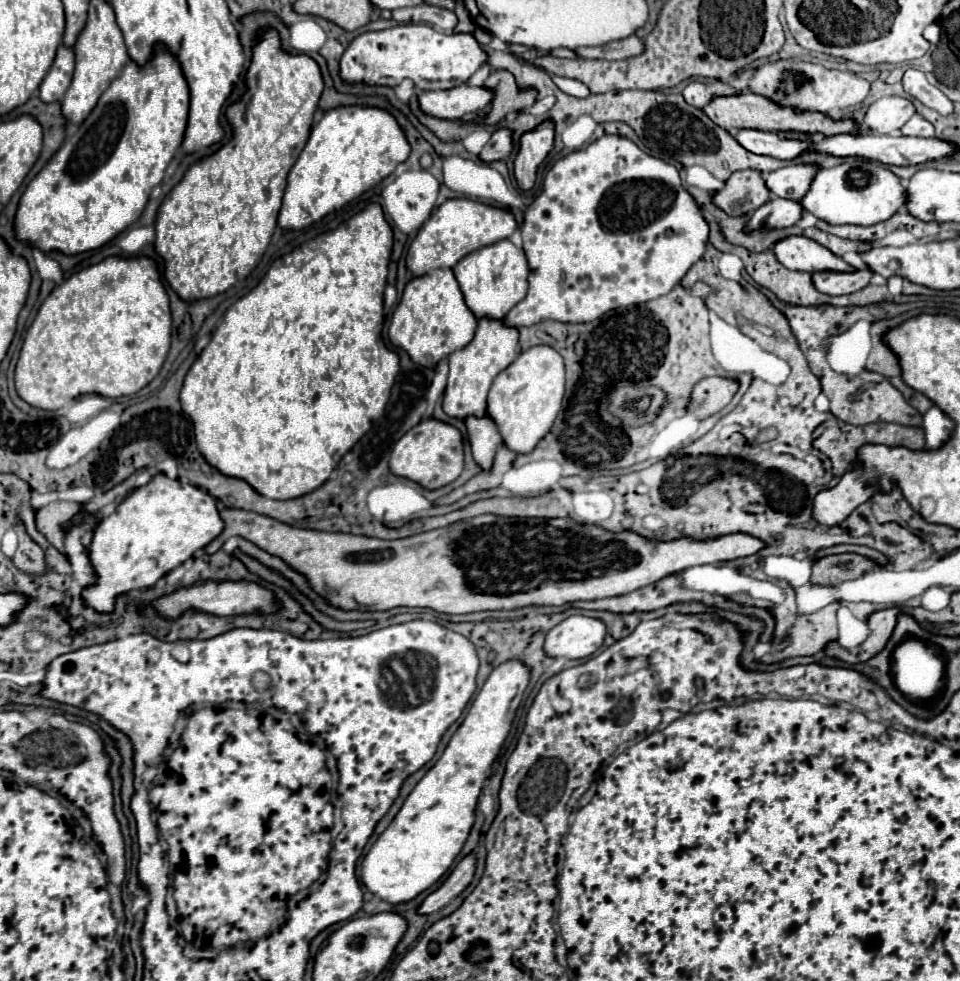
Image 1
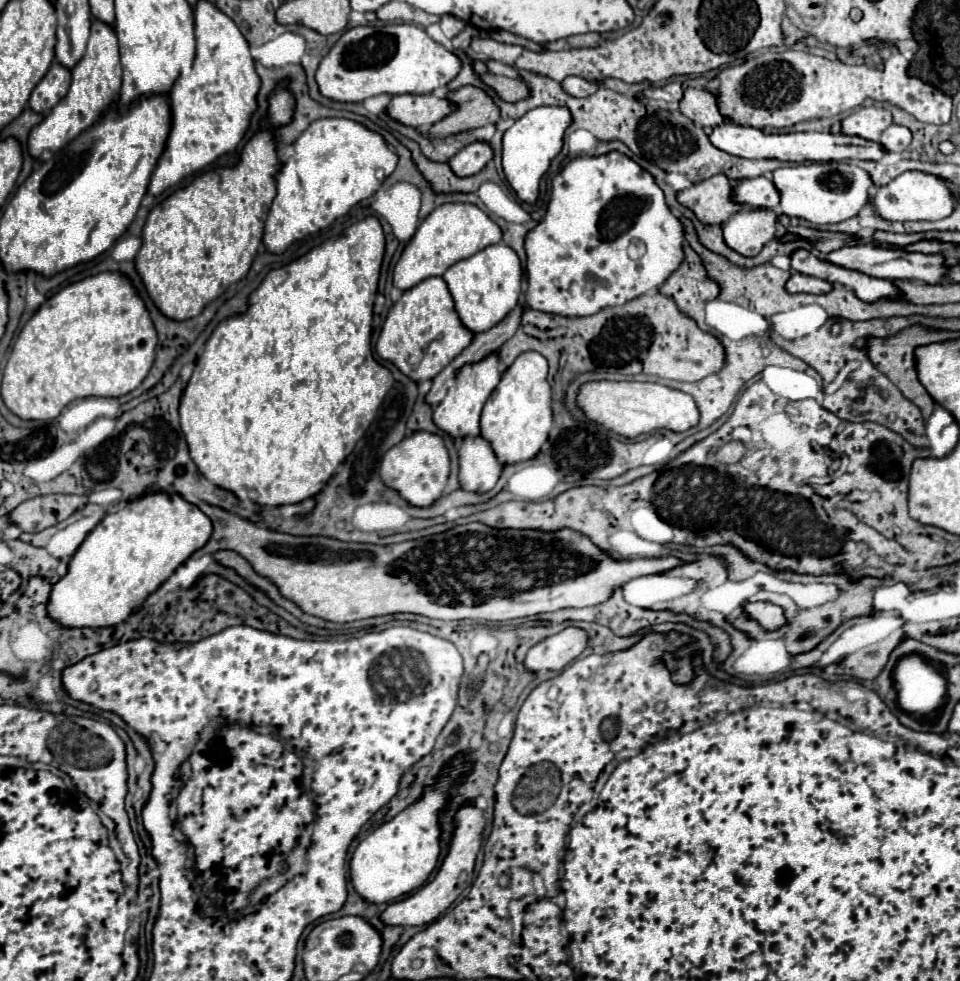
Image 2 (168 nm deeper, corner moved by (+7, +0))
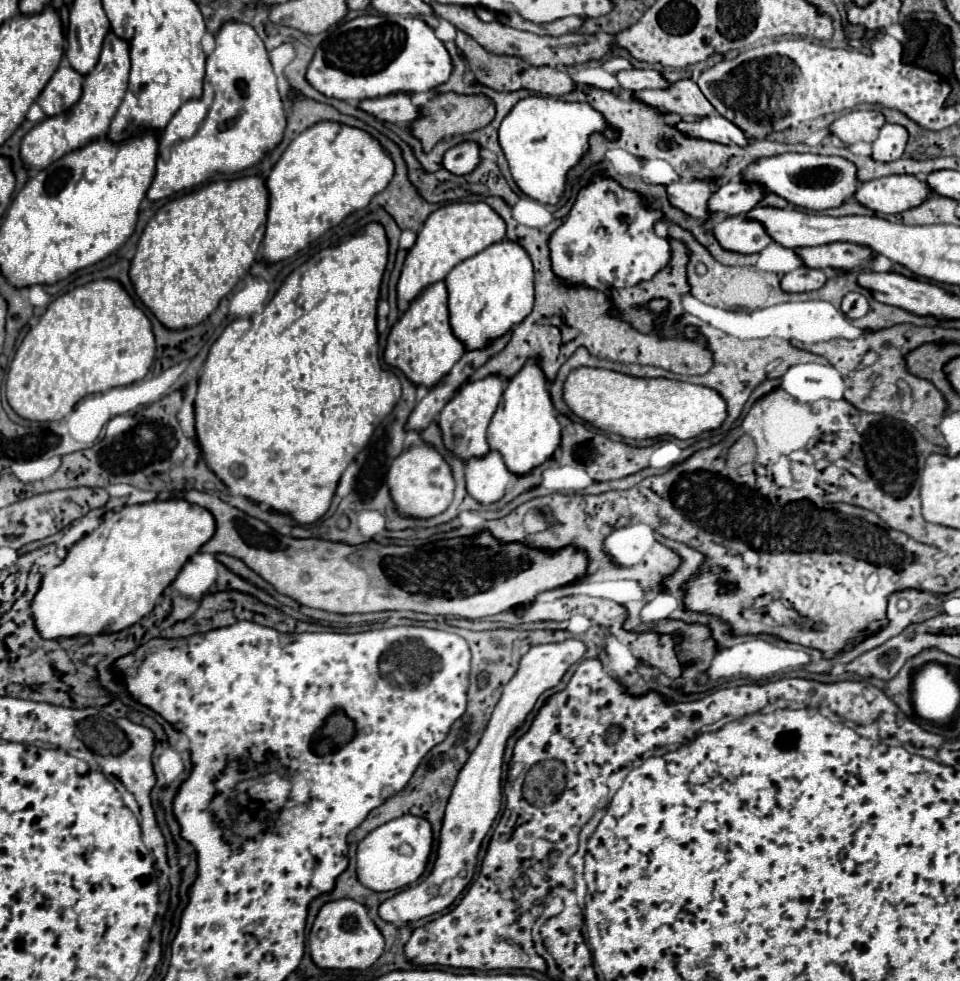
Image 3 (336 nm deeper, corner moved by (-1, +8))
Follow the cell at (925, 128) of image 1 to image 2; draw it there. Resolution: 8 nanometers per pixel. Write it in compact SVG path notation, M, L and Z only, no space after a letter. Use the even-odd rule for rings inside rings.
M892 124L892 126L888 126L888 130L884 130L884 134L880 136L880 146L882 146L882 150L886 150L886 152L898 152L898 154L900 154L900 152L904 152L904 150L908 148L910 140L912 140L912 134L910 134L908 128Z

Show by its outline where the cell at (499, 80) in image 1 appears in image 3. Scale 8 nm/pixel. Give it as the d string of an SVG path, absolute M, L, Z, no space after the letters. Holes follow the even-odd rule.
M446 92L446 94L438 94L432 102L428 102L422 108L422 118L414 122L412 134L422 140L424 152L430 152L438 140L442 140L446 136L466 134L466 132L484 128L488 122L494 120L494 116L496 116L496 106L488 96L484 96L484 94L464 96L464 94L456 94L456 92Z

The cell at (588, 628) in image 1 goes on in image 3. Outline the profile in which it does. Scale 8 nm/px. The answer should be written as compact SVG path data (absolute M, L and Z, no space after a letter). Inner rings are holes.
M566 638L564 642L552 642L552 644L538 644L528 650L528 654L520 660L520 668L516 676L504 686L502 698L494 708L494 714L484 730L484 736L476 750L470 754L468 762L458 774L456 786L452 790L452 796L446 806L444 824L440 832L440 846L438 846L438 858L434 862L434 870L428 878L424 878L422 884L414 884L406 890L400 890L392 898L388 898L380 906L380 918L392 924L406 924L412 920L426 918L430 914L442 912L448 908L458 894L470 884L472 870L476 866L478 850L492 828L502 802L500 782L502 782L502 756L506 740L514 734L514 730L524 722L526 714L534 708L536 698L546 690L560 682L564 672L578 662L586 652L586 646L582 640ZM466 870L468 876L460 876L460 872Z

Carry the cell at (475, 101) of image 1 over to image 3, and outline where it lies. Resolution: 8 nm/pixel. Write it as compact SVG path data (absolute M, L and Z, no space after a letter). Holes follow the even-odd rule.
M396 92L390 96L382 98L372 98L372 100L362 100L360 108L376 116L378 120L394 122L394 124L404 124L412 126L416 118L420 118L420 106L412 104L412 94L406 92Z

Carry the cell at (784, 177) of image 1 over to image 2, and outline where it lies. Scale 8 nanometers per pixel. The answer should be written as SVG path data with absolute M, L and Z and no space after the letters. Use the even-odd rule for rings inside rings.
M760 176L760 178L738 182L732 188L732 202L752 208L762 208L762 210L776 210L780 196L778 190L772 186L772 182Z

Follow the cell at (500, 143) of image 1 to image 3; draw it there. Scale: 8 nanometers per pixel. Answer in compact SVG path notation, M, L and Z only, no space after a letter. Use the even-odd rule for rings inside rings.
M462 142L452 146L442 160L442 166L452 174L470 174L480 164L480 146L476 142Z

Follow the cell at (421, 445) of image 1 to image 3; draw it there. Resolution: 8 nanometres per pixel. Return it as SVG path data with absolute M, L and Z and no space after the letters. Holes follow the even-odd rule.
M426 442L414 444L406 448L398 458L394 458L386 480L392 500L398 506L398 512L404 516L416 516L416 518L436 516L448 508L454 496L454 478L448 462L434 446Z

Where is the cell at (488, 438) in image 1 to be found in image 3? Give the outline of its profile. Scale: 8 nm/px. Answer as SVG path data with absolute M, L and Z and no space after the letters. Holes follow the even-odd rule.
M490 450L484 456L474 456L466 462L468 494L480 504L492 504L500 500L510 478L512 472L506 468L502 456L496 450Z

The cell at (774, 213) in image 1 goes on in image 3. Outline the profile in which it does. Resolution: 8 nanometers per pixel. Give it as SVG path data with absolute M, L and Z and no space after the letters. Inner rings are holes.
M744 216L726 218L712 232L718 238L720 246L740 254L762 252L772 242L772 238L768 236L768 232L760 222Z

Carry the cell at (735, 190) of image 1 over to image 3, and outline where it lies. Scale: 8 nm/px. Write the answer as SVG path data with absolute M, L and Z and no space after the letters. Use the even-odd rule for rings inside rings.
M678 180L668 184L668 198L688 216L706 222L712 216L708 200L716 190L718 186L712 180Z

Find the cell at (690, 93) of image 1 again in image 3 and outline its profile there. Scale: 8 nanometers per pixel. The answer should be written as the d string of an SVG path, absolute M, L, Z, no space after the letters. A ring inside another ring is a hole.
M624 70L624 72L618 72L618 82L622 88L628 88L632 92L640 92L640 90L646 90L646 88L658 88L658 90L664 90L670 86L670 82L662 76L660 70Z

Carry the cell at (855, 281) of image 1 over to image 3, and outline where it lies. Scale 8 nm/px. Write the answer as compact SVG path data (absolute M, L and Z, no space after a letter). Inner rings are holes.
M796 268L782 278L782 290L786 292L810 292L824 286L828 280L826 272L820 268Z

